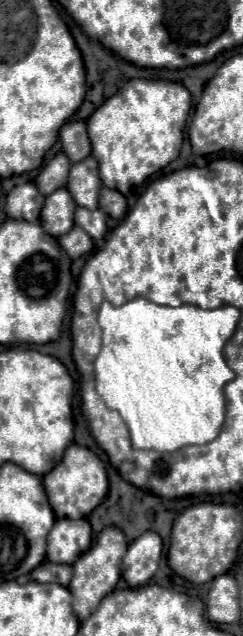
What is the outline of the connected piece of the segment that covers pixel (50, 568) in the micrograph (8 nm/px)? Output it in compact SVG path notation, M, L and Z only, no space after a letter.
M44 561L30 573L30 577L40 583L60 583L60 585L68 587L68 581L72 579L72 567L70 565L52 565L50 561Z

